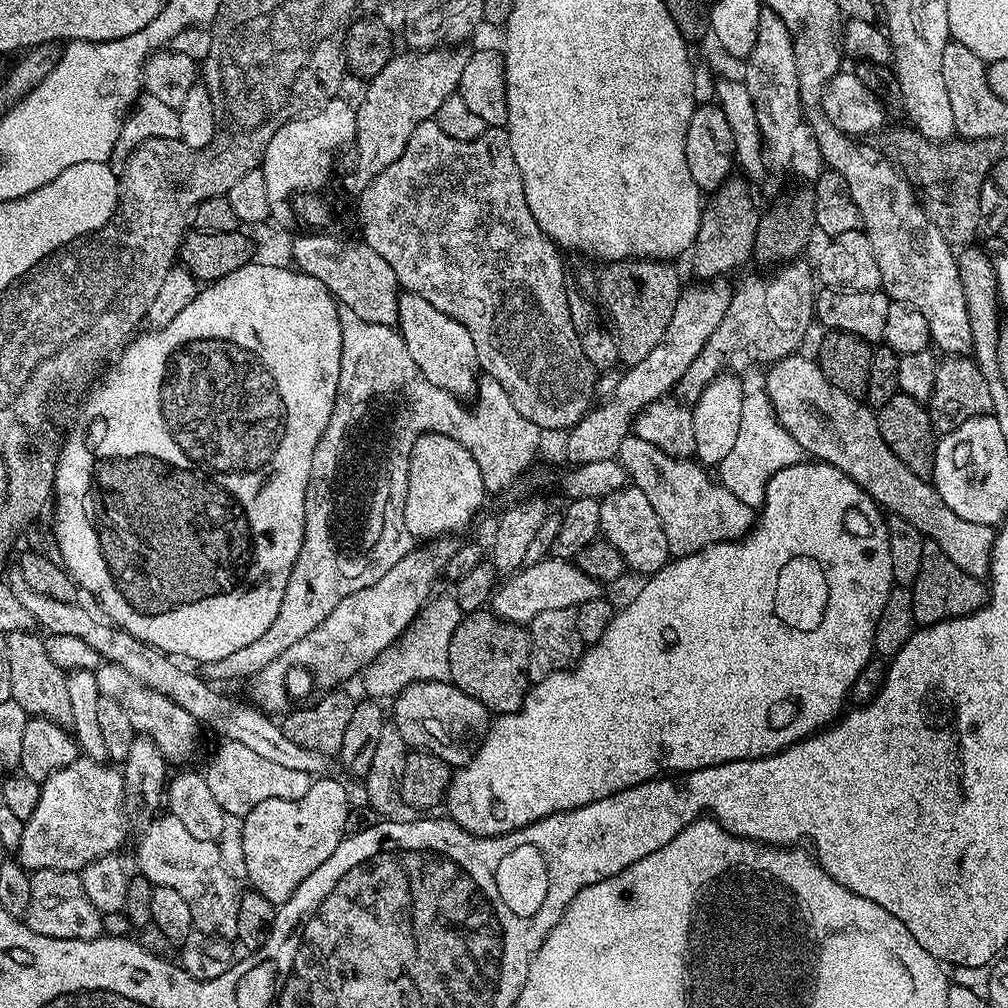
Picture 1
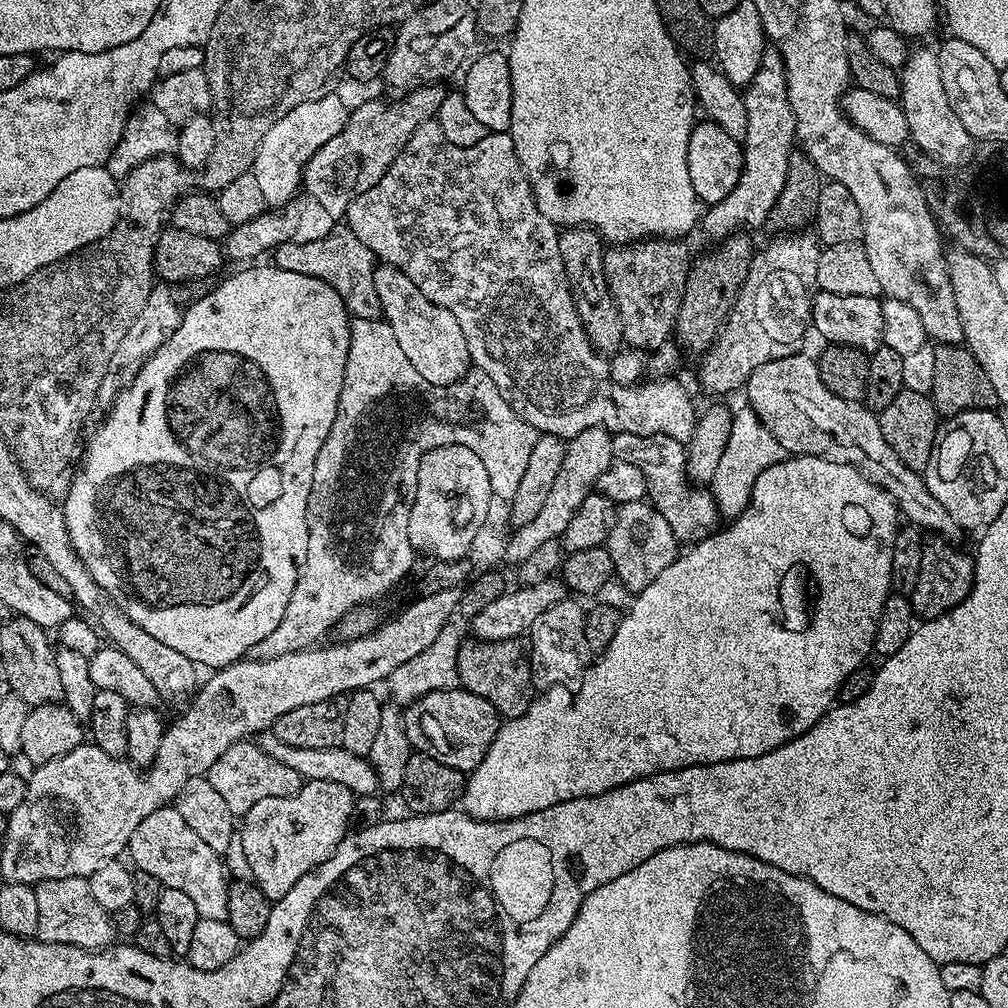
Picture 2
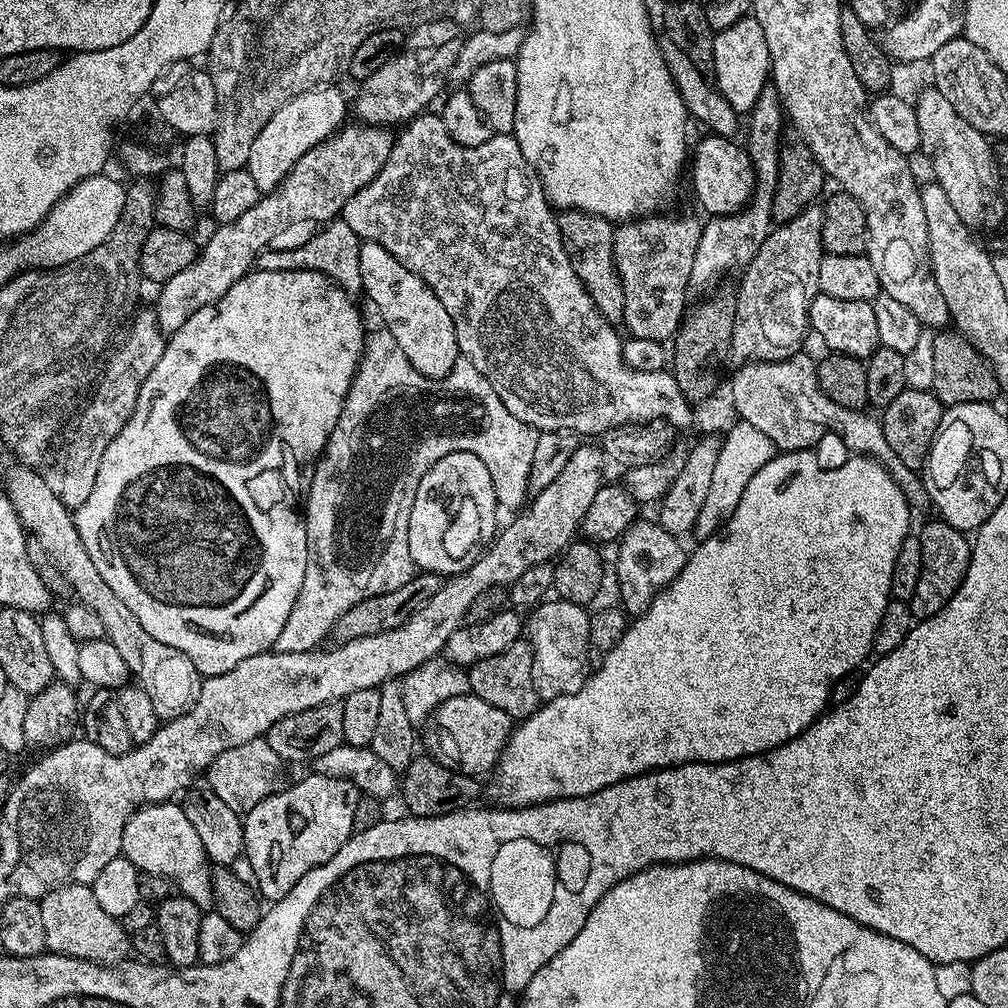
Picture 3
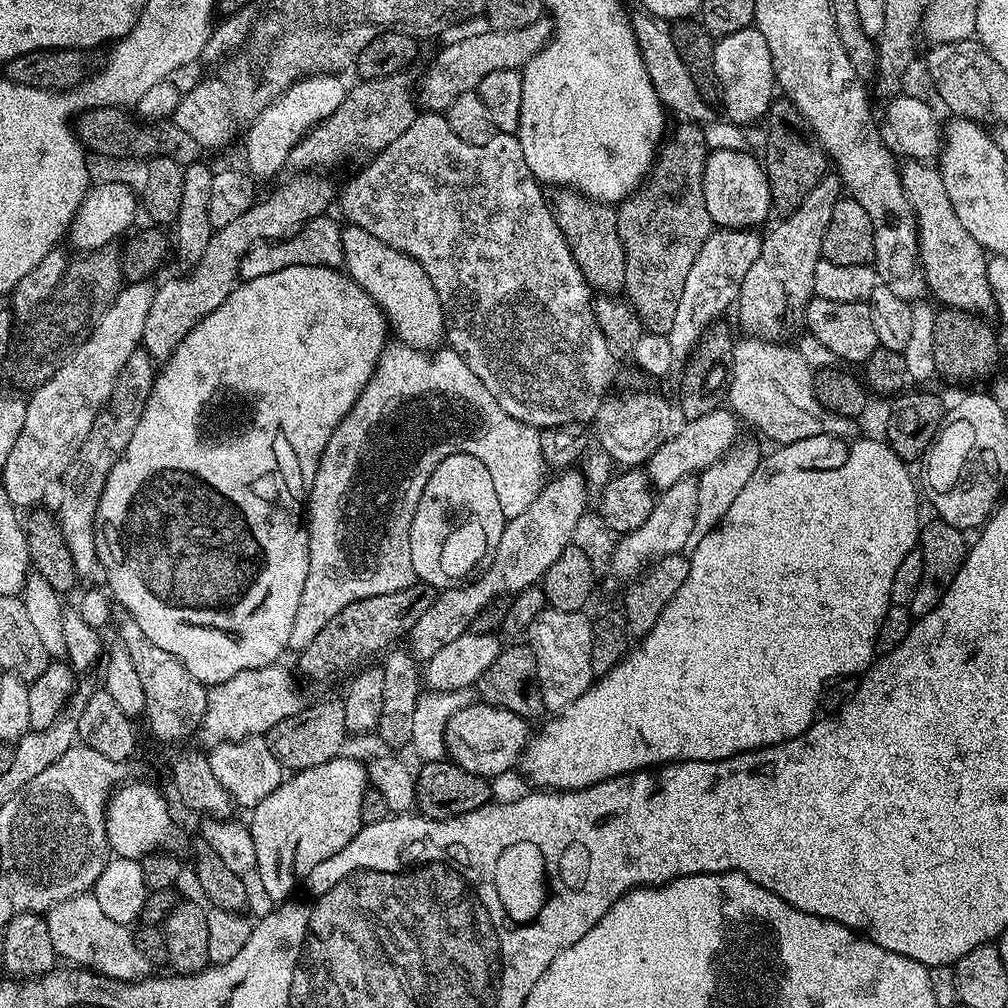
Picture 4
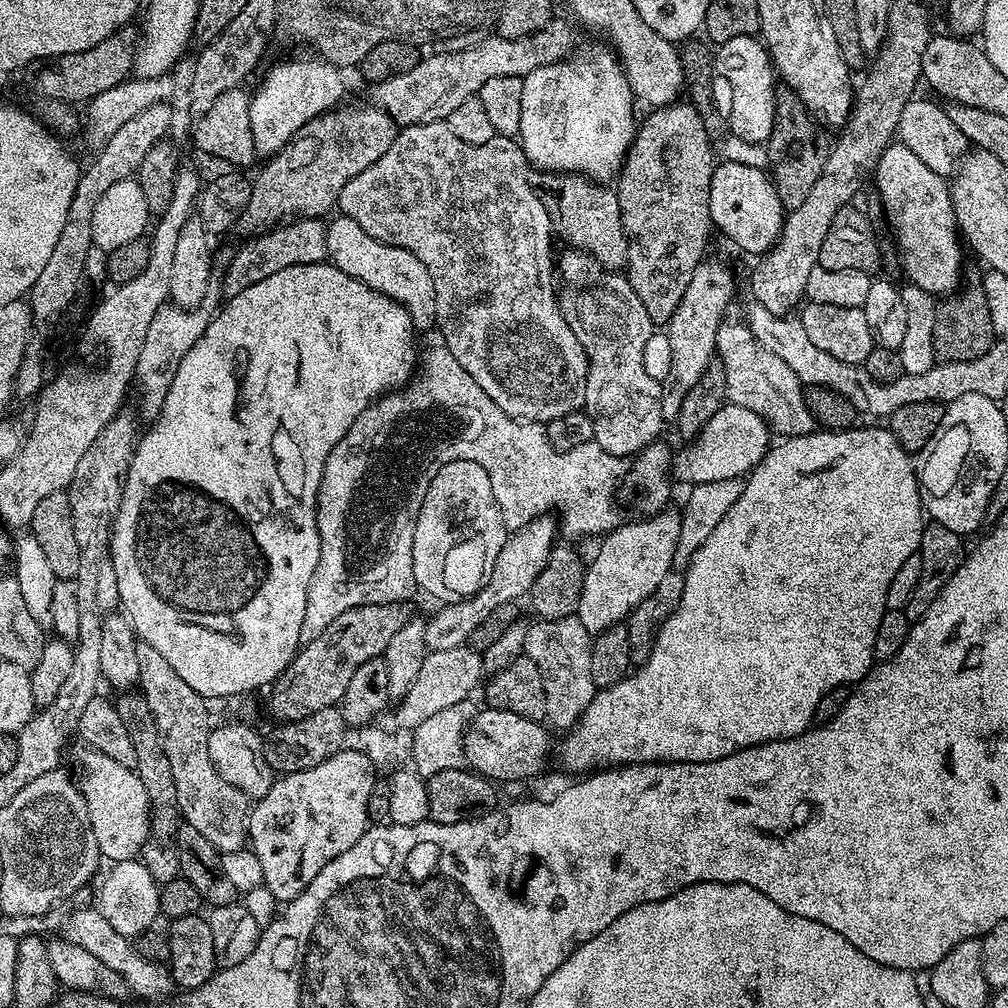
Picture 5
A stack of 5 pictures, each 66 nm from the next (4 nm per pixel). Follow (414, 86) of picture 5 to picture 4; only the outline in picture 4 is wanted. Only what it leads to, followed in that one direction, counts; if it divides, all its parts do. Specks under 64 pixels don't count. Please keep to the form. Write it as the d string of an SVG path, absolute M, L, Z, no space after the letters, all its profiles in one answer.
M542 18L530 26L522 26L522 30L506 30L494 32L483 30L473 36L464 36L453 44L448 44L432 60L432 69L424 76L418 88L418 100L425 109L443 113L458 98L467 92L479 89L482 78L493 70L520 70L530 62L545 46L552 36L552 21Z

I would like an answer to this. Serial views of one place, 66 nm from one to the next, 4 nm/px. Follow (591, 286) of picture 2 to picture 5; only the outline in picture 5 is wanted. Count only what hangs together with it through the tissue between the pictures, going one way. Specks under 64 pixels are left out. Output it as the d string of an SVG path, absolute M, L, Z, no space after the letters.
M536 170L528 177L534 194L546 206L546 214L550 214L552 231L557 237L565 241L567 247L577 248L580 252L590 254L603 268L620 270L628 263L628 239L626 230L622 226L622 210L618 206L615 187L599 180L589 180L587 176L579 176L577 172L545 172Z

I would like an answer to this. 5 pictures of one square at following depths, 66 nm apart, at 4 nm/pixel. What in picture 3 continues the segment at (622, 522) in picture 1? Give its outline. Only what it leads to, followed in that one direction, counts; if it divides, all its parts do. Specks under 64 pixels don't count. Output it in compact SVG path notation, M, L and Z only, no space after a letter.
M637 518L624 531L618 541L616 552L616 584L620 587L620 600L625 613L635 618L643 614L654 602L659 592L665 591L670 582L682 574L688 564L689 553L684 552L681 541L666 531L655 519Z

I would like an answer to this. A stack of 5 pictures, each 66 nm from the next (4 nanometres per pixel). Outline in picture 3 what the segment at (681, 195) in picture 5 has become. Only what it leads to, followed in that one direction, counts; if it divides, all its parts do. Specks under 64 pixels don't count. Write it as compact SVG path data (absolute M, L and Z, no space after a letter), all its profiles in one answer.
M649 214L621 223L614 234L614 262L618 278L622 278L622 294L626 294L622 324L628 327L627 335L668 342L679 332L689 307L690 270L702 224L692 216L664 215L668 214Z

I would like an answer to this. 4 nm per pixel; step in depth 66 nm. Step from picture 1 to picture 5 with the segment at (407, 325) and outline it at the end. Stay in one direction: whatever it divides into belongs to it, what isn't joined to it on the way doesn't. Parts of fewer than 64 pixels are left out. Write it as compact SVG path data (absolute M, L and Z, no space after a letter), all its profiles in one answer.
M343 214L333 215L327 221L326 227L327 259L332 265L345 272L347 276L358 278L358 282L370 286L370 290L378 290L394 302L398 302L408 311L417 329L424 330L428 327L431 329L435 325L434 282L430 278L430 270L422 266L422 262L414 253L410 250L402 250L398 246L390 246L378 238L370 238L370 234L366 234L366 230L362 230L362 226L354 222L354 218Z

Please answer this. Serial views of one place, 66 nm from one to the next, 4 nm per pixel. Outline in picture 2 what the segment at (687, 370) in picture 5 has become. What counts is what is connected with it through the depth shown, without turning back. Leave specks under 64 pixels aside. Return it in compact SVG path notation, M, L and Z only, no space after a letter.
M774 46L765 47L762 62L758 66L758 74L754 74L752 81L743 89L742 95L746 106L746 138L742 142L744 169L738 178L738 186L734 186L730 195L722 202L711 205L705 211L708 212L705 216L703 213L702 228L704 224L704 232L712 239L712 242L726 240L739 230L763 229L767 225L770 210L774 210L774 202L778 202L778 194L782 194L782 186L786 186L786 170L790 162L790 154L797 143L796 119L788 97L786 70L777 48Z

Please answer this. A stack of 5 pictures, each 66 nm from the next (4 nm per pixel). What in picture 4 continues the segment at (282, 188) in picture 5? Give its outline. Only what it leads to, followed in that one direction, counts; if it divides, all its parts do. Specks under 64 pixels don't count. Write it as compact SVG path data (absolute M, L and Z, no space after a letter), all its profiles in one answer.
M404 74L383 76L380 80L356 82L353 88L351 85L345 91L342 106L338 106L338 110L334 110L330 118L313 126L294 146L287 167L296 168L292 170L332 168L355 156L367 157L381 152L383 148L390 146L390 142L394 142L394 138L402 138L410 122L414 122L418 115L418 104L414 99L413 89L412 92L408 89L406 77Z

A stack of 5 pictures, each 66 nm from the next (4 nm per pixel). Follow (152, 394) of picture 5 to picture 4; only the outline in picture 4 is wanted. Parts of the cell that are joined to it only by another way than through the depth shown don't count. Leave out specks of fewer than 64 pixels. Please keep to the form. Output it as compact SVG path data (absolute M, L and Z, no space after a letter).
M296 174L293 175L296 176L293 178L293 180L288 180L285 182L284 185L281 186L280 189L277 190L276 193L273 194L273 196L268 197L266 200L264 198L257 199L256 203L252 204L250 206L250 210L246 210L246 214L241 214L237 220L234 222L229 222L227 226L222 226L221 228L215 229L212 233L212 237L210 238L210 242L206 245L206 250L204 253L202 253L202 258L198 263L191 265L190 271L192 272L189 274L189 276L184 276L181 278L181 280L168 280L165 282L164 285L159 285L159 287L156 288L156 293L154 294L154 302L150 302L150 314L146 314L146 330L144 331L144 338L142 341L142 348L143 351L148 354L149 357L153 361L156 362L163 362L165 360L169 360L172 355L176 353L176 351L180 347L180 343L182 342L182 338L186 338L186 334L190 334L190 330L194 330L197 326L197 324L200 323L200 320L202 318L206 318L206 314L210 314L214 310L218 310L218 306L222 306L223 304L228 303L228 295L236 289L238 279L240 277L240 263L242 262L242 258L246 255L249 250L251 250L254 245L261 243L261 242L275 242L277 240L285 239L293 233L297 231L301 226L307 225L309 220L312 220L315 218L315 216L323 216L325 213L329 211L328 207L333 207L334 204L334 192L332 196L332 184L328 180L323 180L323 175L320 174Z

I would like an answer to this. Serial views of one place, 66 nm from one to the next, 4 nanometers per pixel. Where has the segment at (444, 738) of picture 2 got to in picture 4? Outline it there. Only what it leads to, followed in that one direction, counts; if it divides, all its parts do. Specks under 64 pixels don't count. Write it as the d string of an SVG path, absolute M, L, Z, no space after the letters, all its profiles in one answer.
M477 702L458 710L449 720L447 729L447 755L452 763L485 778L500 776L521 763L524 748L530 739L529 721L510 710L502 710L493 704Z

